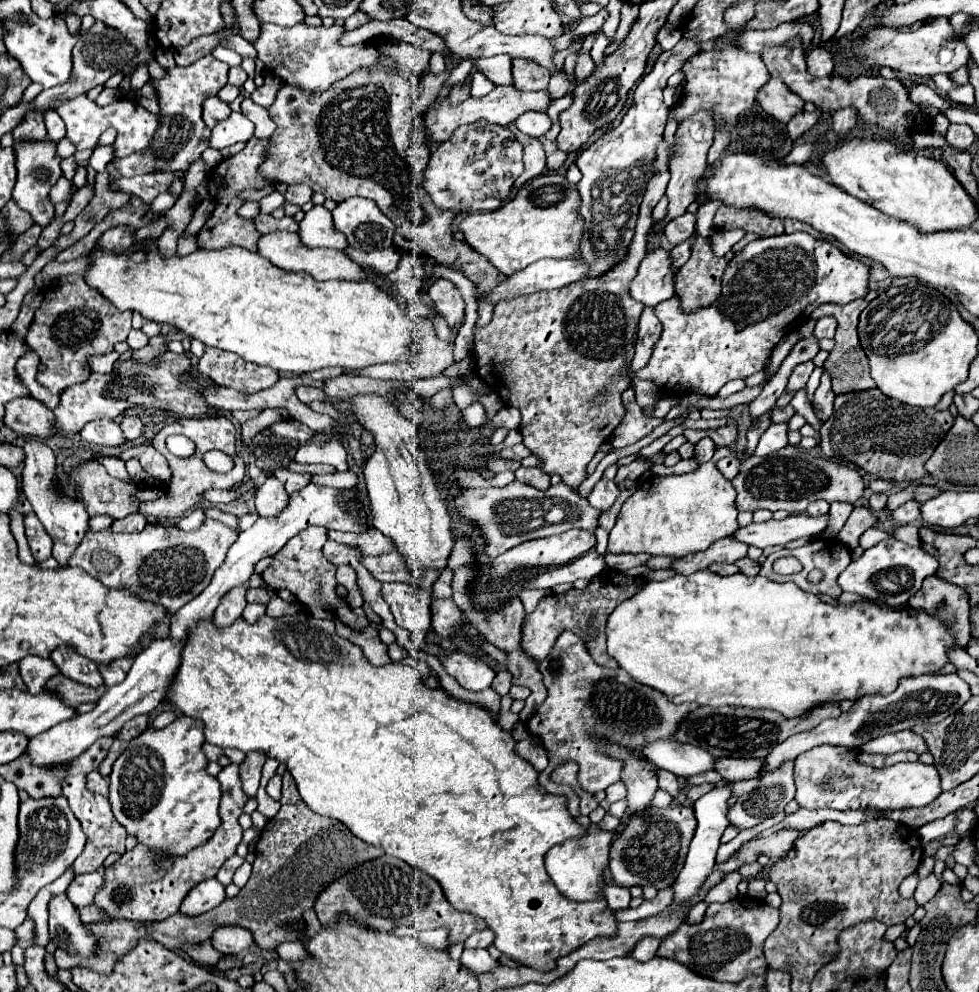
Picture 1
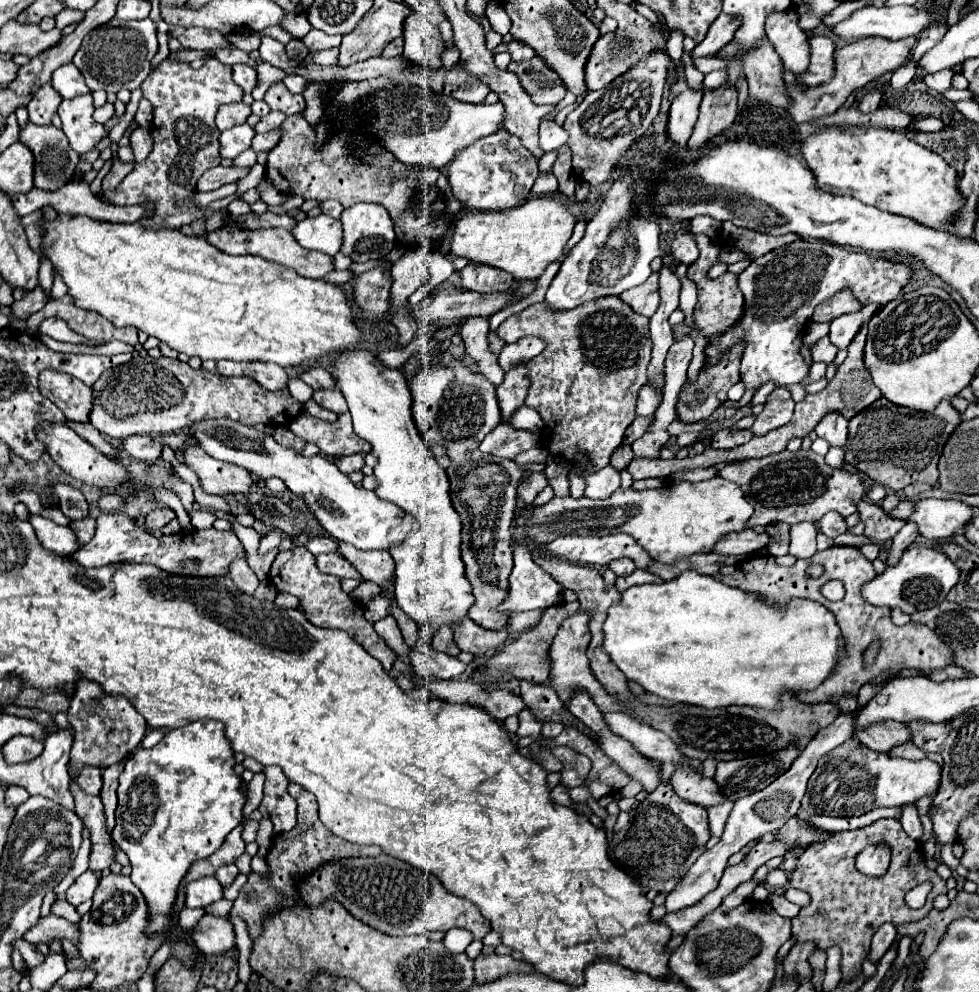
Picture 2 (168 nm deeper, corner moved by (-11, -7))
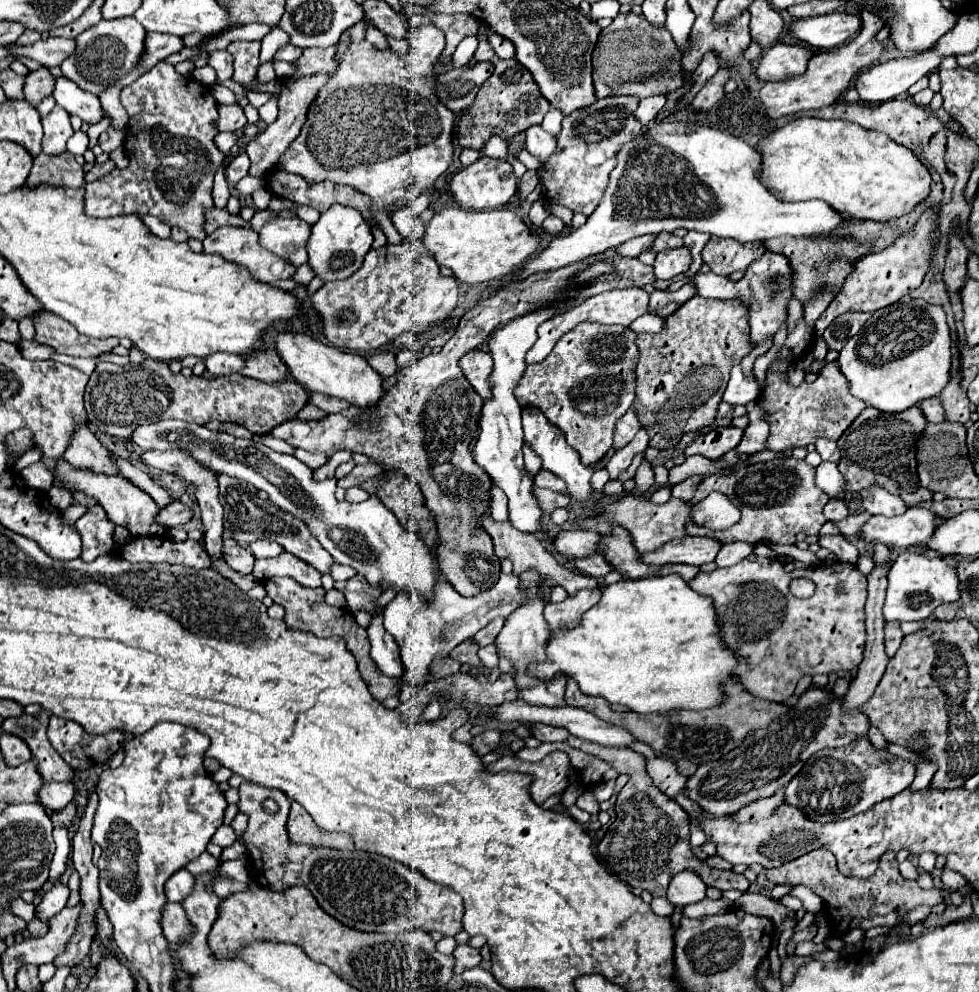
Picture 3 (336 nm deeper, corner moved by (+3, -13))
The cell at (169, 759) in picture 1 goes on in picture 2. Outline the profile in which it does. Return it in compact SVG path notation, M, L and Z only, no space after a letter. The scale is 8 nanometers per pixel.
M200 720L186 724L184 728L174 728L164 734L164 738L150 750L138 748L126 762L124 770L118 778L118 808L116 808L116 826L112 830L114 844L118 844L130 862L130 880L140 888L146 904L148 904L148 936L162 936L172 942L170 944L170 958L182 958L182 966L196 966L196 948L190 944L188 930L182 930L178 922L172 922L174 904L178 896L178 888L182 878L186 876L192 862L202 860L216 852L226 834L236 828L244 816L244 792L242 792L242 778L234 772L234 752L224 736L224 724L216 720Z

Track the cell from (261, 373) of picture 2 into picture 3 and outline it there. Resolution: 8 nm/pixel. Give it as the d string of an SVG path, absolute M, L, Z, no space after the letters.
M212 354L206 360L206 368L208 368L210 376L214 376L214 378L236 374L244 366L246 366L246 360L242 356L234 356L234 354Z

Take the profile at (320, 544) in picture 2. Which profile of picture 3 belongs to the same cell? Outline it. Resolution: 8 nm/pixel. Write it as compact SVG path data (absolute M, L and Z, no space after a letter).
M256 540L250 544L250 548L252 548L252 554L256 558L272 558L272 556L284 552L284 548L272 540Z

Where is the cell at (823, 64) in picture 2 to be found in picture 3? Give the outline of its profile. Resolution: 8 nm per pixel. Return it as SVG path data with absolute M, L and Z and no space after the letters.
M774 44L766 50L760 58L756 68L756 76L764 82L784 82L786 78L798 76L806 72L808 60L814 56L812 50L804 46L788 46L788 44Z

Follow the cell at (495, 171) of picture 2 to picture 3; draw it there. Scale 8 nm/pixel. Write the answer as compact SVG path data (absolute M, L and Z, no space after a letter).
M480 156L474 164L458 170L450 178L450 192L456 198L456 202L470 210L494 210L510 202L510 198L516 194L516 174L512 166L506 160Z

